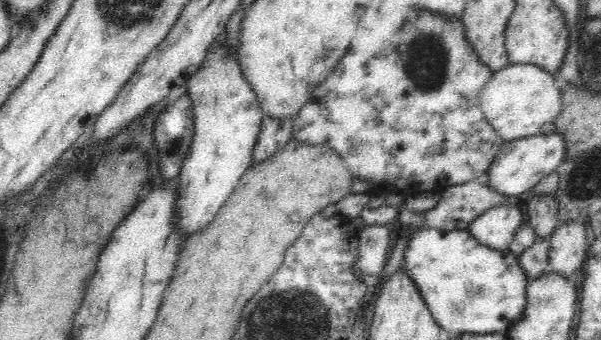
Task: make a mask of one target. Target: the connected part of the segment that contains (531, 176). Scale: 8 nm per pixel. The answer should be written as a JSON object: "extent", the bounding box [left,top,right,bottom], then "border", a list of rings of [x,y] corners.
{"extent":[480,132,565,196],"border":[[[554,132],[551,135],[537,134],[521,139],[504,142],[499,148],[499,153],[491,161],[491,165],[480,178],[484,185],[491,190],[506,196],[521,195],[537,185],[543,177],[555,172],[557,165],[563,162],[565,155],[565,140],[561,134]]]}

